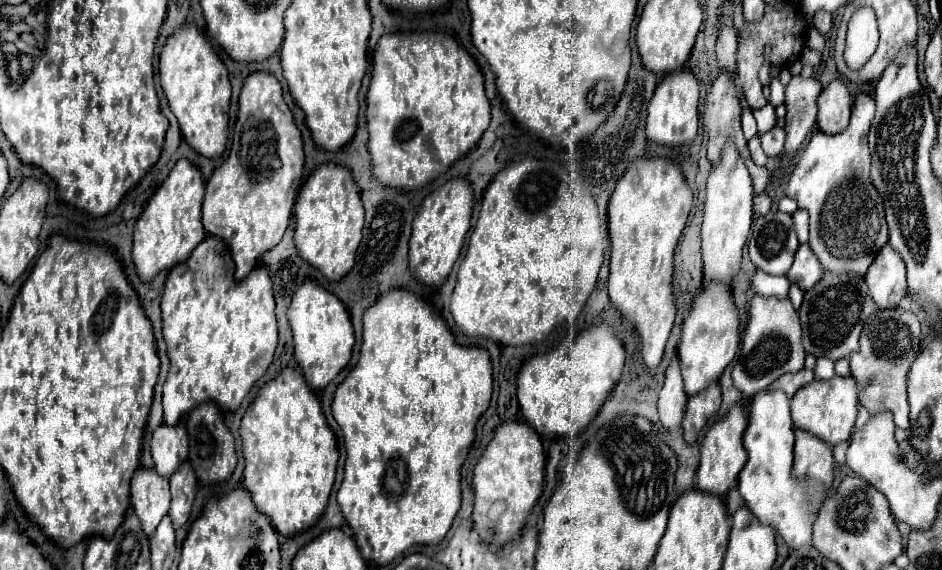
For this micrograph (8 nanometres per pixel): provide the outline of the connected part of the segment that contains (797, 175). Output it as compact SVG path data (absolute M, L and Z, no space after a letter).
M857 94L850 125L838 135L816 131L784 183L784 193L796 199L800 209L808 209L810 247L820 265L830 273L864 275L876 253L888 243L888 225L884 219L882 199L868 177L868 131L875 110L873 95Z

